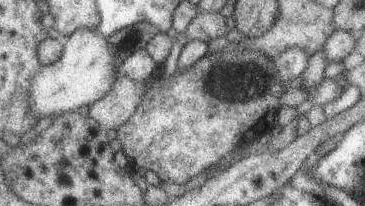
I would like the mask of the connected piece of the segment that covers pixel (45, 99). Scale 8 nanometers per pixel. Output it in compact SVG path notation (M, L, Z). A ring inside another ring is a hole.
M80 29L66 39L61 61L46 65L35 77L34 88L31 89L31 105L41 119L55 113L60 116L77 112L81 107L92 106L107 97L118 84L120 74L119 49L115 49L115 41L99 33L99 29Z

